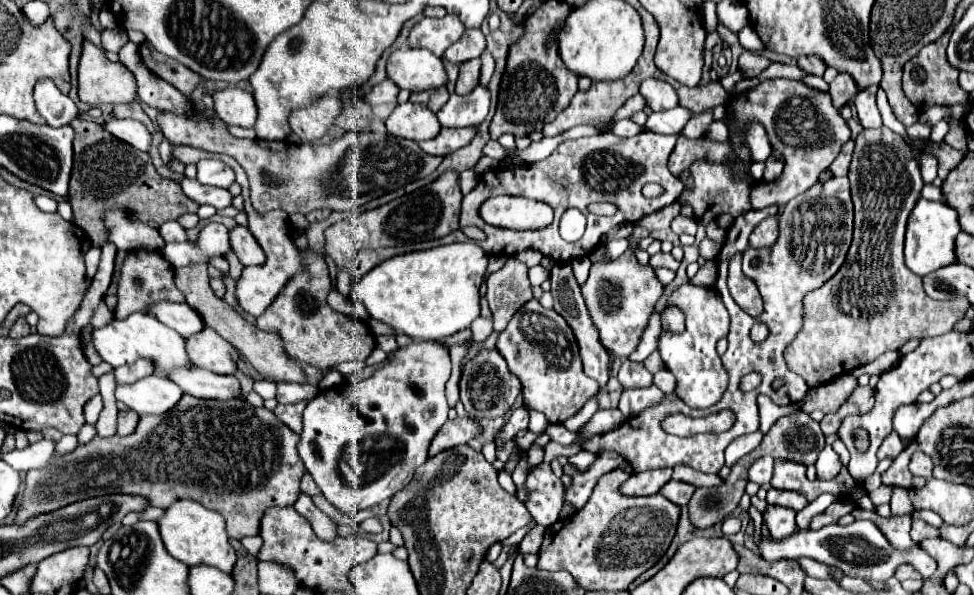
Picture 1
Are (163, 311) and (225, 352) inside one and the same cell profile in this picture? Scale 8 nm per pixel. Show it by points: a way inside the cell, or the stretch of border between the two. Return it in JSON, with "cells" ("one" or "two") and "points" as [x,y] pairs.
{"cells":"two","points":[[185,339],[191,338],[194,334],[198,334],[198,332],[204,330],[205,327]]}

